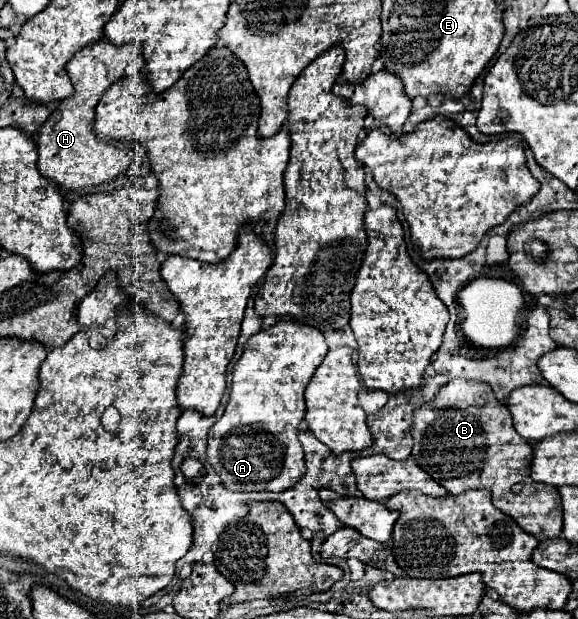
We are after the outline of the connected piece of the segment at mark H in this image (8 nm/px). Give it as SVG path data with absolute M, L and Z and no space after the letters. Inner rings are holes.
M105 38L79 50L67 64L67 74L73 82L75 94L61 100L59 106L51 112L47 122L39 130L37 138L37 168L39 172L53 182L61 192L73 192L81 188L99 186L115 180L131 162L137 162L145 156L145 148L139 144L107 144L97 140L93 134L95 106L101 100L103 92L109 90L115 82L123 78L125 66L133 56L141 54L141 44L113 46Z

